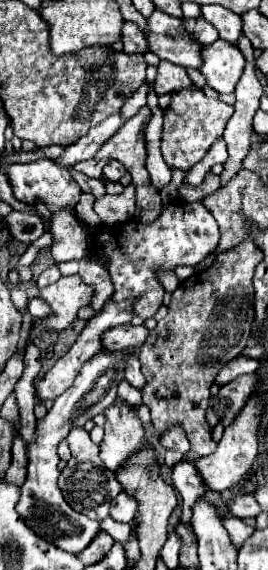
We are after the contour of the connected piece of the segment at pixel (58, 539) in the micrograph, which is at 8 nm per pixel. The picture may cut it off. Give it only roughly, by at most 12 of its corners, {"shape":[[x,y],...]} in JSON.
{"shape":[[130,349],[98,351],[38,421],[18,513],[80,553],[100,523],[62,497],[56,447],[102,413]]}

